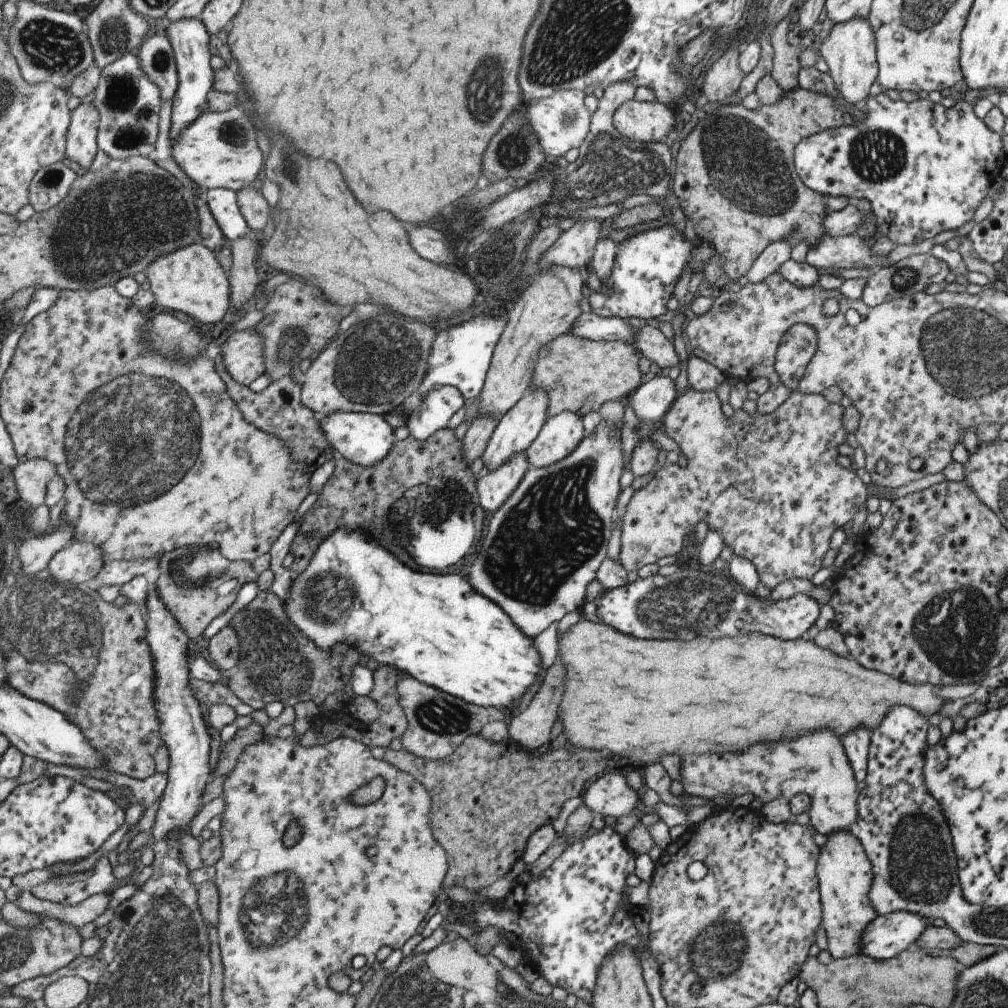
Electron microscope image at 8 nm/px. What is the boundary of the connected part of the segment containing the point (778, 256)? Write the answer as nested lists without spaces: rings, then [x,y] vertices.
[[[785,240],[771,242],[771,244],[759,254],[759,258],[751,264],[751,268],[747,270],[743,282],[759,284],[759,282],[763,282],[767,276],[775,274],[775,272],[779,270],[779,266],[789,260],[791,248],[793,248],[793,246],[791,246],[789,242],[785,242]]]

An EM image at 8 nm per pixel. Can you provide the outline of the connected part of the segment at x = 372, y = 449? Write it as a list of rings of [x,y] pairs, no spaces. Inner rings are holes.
[[[337,412],[337,414],[329,414],[327,418],[323,418],[321,428],[323,428],[329,444],[333,444],[335,452],[339,452],[339,456],[349,458],[351,462],[355,462],[359,466],[381,464],[393,452],[393,446],[397,444],[391,424],[385,420],[385,416],[379,416],[379,414]]]

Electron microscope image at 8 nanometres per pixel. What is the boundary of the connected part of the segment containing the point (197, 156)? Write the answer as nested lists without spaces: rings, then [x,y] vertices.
[[[235,106],[227,112],[209,112],[203,114],[191,128],[187,128],[181,138],[177,142],[173,142],[173,160],[177,162],[177,166],[187,174],[187,178],[191,182],[195,182],[197,186],[205,186],[207,190],[235,190],[237,194],[249,186],[253,186],[253,182],[259,178],[261,180],[261,170],[265,172],[267,166],[267,158],[263,158],[263,152],[259,148],[257,142],[257,132],[251,124],[251,120],[247,118],[245,110]]]

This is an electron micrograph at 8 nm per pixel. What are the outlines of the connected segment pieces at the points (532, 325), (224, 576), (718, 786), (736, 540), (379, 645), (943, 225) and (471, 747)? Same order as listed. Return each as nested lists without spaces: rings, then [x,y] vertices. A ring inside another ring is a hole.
[[[557,266],[553,270],[545,270],[531,282],[527,290],[519,294],[519,298],[515,300],[515,308],[509,312],[509,326],[505,330],[505,336],[501,338],[493,354],[493,366],[485,382],[485,390],[479,396],[479,418],[495,416],[497,420],[501,420],[527,396],[533,384],[539,350],[553,338],[571,334],[573,326],[577,326],[577,298],[581,296],[581,286],[583,280],[579,270]]]
[[[189,546],[173,550],[163,556],[159,572],[161,576],[155,584],[157,592],[191,638],[199,638],[215,618],[225,614],[227,608],[235,604],[241,588],[247,582],[259,580],[251,562],[233,562],[223,554],[219,546]]]
[[[815,730],[805,736],[785,738],[777,742],[761,742],[747,746],[743,752],[713,752],[701,756],[681,758],[681,784],[683,794],[703,796],[715,800],[725,796],[729,800],[751,794],[763,804],[785,798],[787,802],[797,794],[807,794],[811,798],[809,826],[815,832],[829,836],[837,830],[855,832],[853,824],[857,820],[857,780],[853,778],[853,768],[847,760],[845,748],[831,730]]]
[[[687,388],[673,400],[663,422],[667,438],[671,438],[687,464],[665,464],[661,466],[645,488],[633,492],[627,512],[621,522],[621,550],[619,564],[631,572],[645,564],[655,564],[663,556],[677,556],[681,552],[685,536],[693,536],[693,528],[705,520],[709,530],[723,536],[725,546],[731,548],[733,556],[749,560],[765,588],[775,588],[785,580],[811,580],[821,570],[823,554],[829,550],[831,534],[853,518],[853,514],[867,502],[867,490],[855,470],[845,470],[835,462],[837,446],[847,442],[847,432],[841,424],[843,408],[829,404],[821,394],[791,392],[789,398],[775,408],[771,414],[753,416],[735,412],[743,418],[743,430],[737,430],[733,418],[725,418],[721,402],[715,392],[699,392]]]
[[[341,528],[325,538],[309,568],[303,574],[293,574],[291,594],[285,604],[289,620],[293,620],[307,638],[317,642],[321,650],[331,652],[331,648],[345,640],[353,652],[365,654],[381,666],[403,670],[411,678],[477,706],[513,706],[513,702],[523,698],[529,686],[535,684],[541,672],[541,656],[533,638],[513,622],[503,606],[481,594],[469,578],[459,574],[417,572],[365,530]]]
[[[879,94],[879,96],[867,96],[865,102],[861,104],[861,110],[865,114],[863,120],[857,120],[855,124],[851,126],[839,126],[839,128],[829,128],[829,130],[823,130],[819,134],[813,134],[809,138],[803,138],[803,142],[799,142],[793,150],[793,168],[795,168],[795,174],[797,178],[801,178],[801,184],[805,188],[809,188],[811,192],[815,194],[821,194],[821,196],[845,196],[849,198],[853,204],[857,198],[865,198],[869,204],[871,204],[871,212],[875,216],[875,224],[877,224],[877,238],[879,240],[891,240],[895,242],[897,246],[899,244],[911,244],[911,242],[923,242],[923,240],[931,240],[935,238],[937,234],[941,232],[949,232],[949,230],[957,230],[961,228],[963,224],[967,224],[969,220],[973,220],[973,214],[975,210],[979,208],[981,200],[987,196],[987,188],[989,184],[1001,176],[1001,170],[1007,162],[1007,156],[1003,152],[1003,134],[995,134],[991,130],[987,130],[985,122],[975,118],[973,114],[973,106],[967,104],[967,102],[957,102],[955,106],[951,108],[943,108],[939,104],[933,104],[929,100],[915,100],[915,102],[903,102],[903,100],[891,100],[887,94]]]
[[[481,734],[467,738],[465,744],[453,756],[441,762],[425,760],[405,748],[399,752],[387,748],[385,762],[391,762],[399,770],[417,776],[433,796],[435,836],[441,842],[441,846],[449,852],[451,866],[443,892],[447,892],[453,886],[463,886],[467,890],[477,892],[477,888],[489,888],[497,880],[505,878],[517,866],[519,860],[525,860],[527,842],[533,838],[533,834],[549,822],[553,822],[561,812],[563,802],[579,798],[583,790],[605,770],[605,756],[601,756],[599,752],[567,750],[567,746],[563,746],[561,750],[549,750],[541,760],[537,760],[531,754],[533,752],[527,752],[521,744],[513,740],[493,744],[485,740]]]

